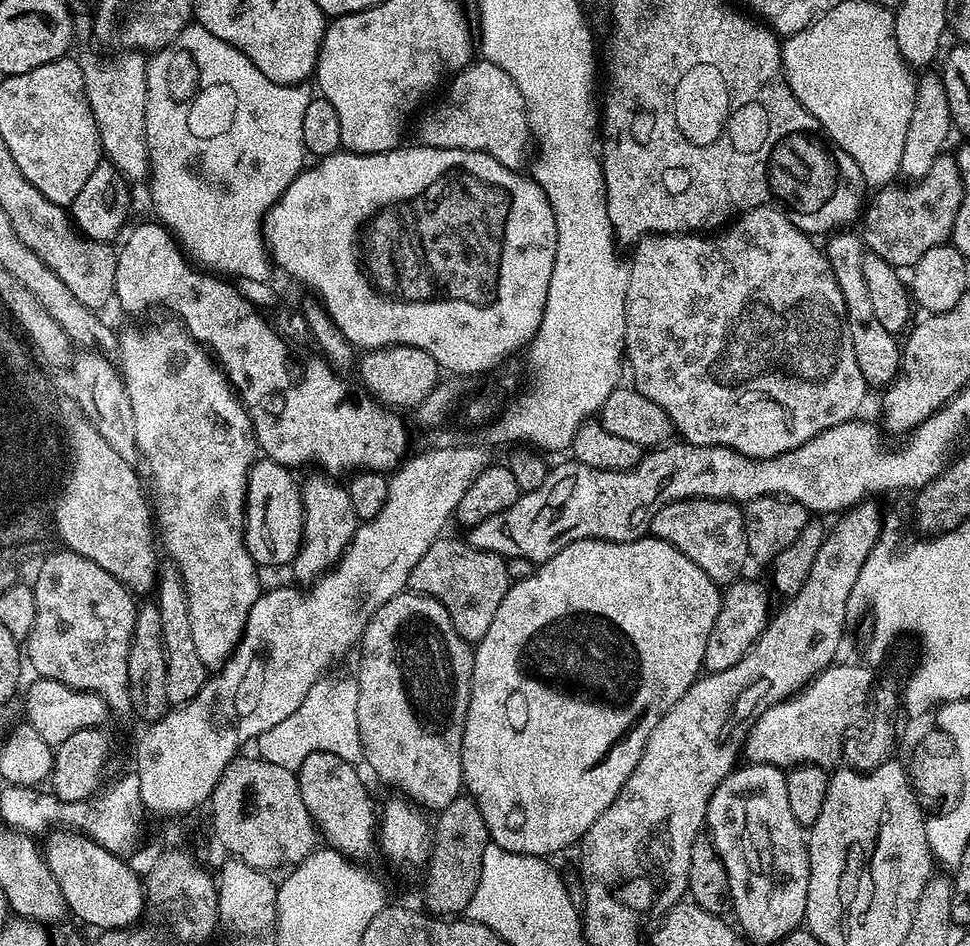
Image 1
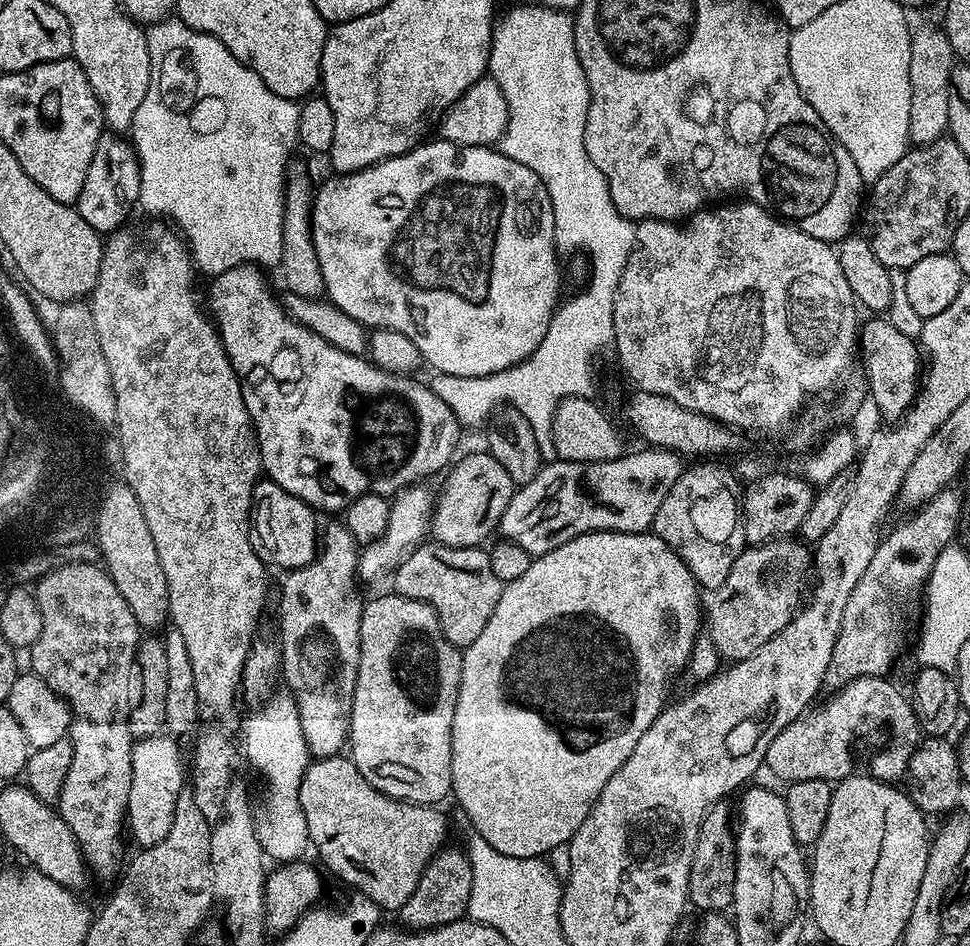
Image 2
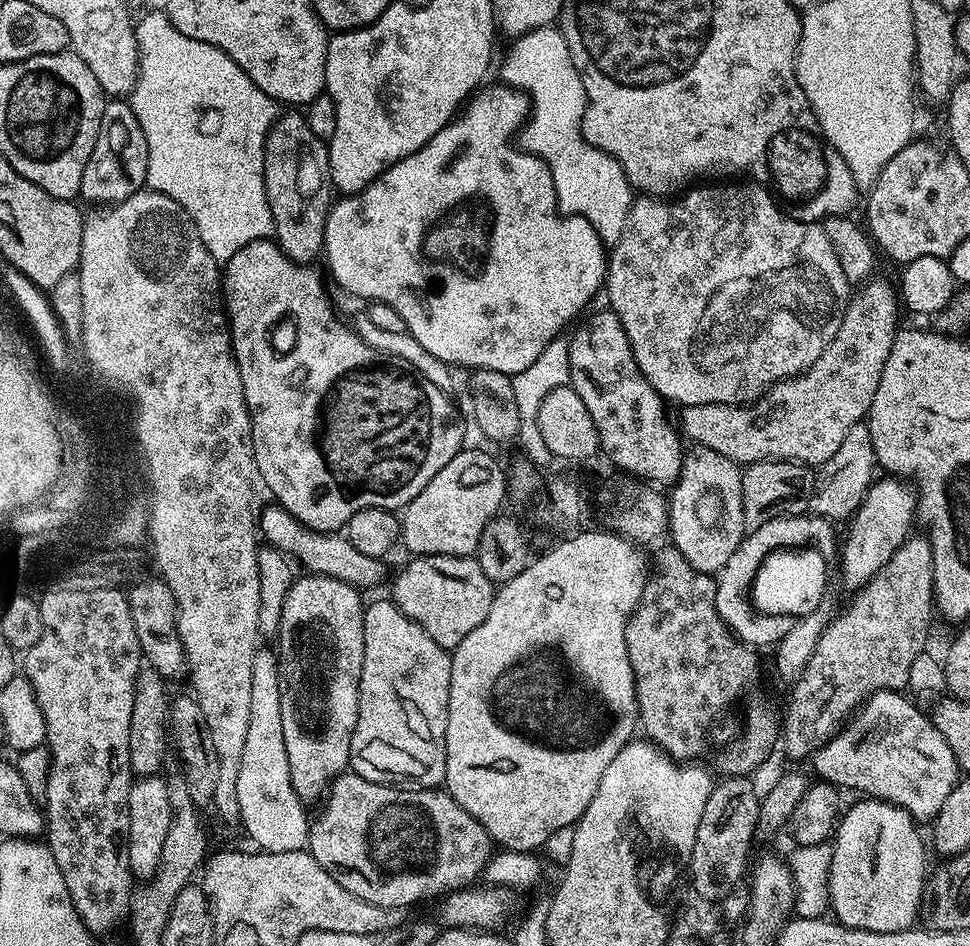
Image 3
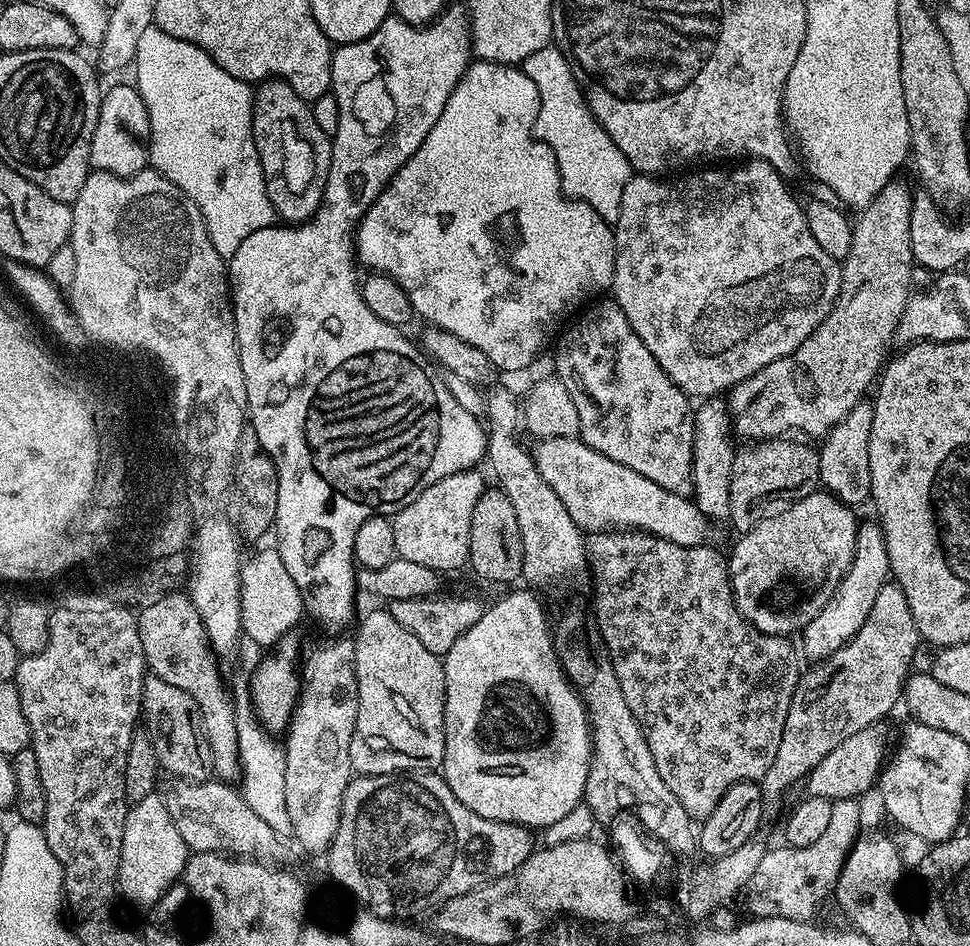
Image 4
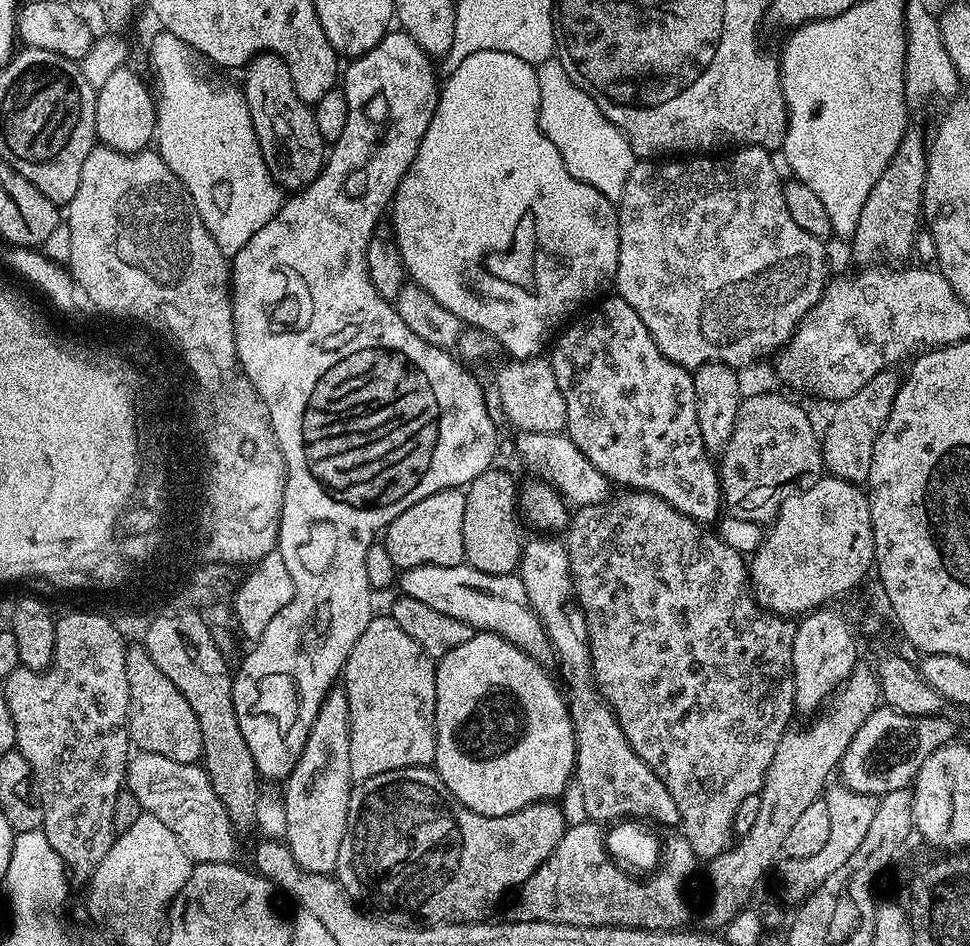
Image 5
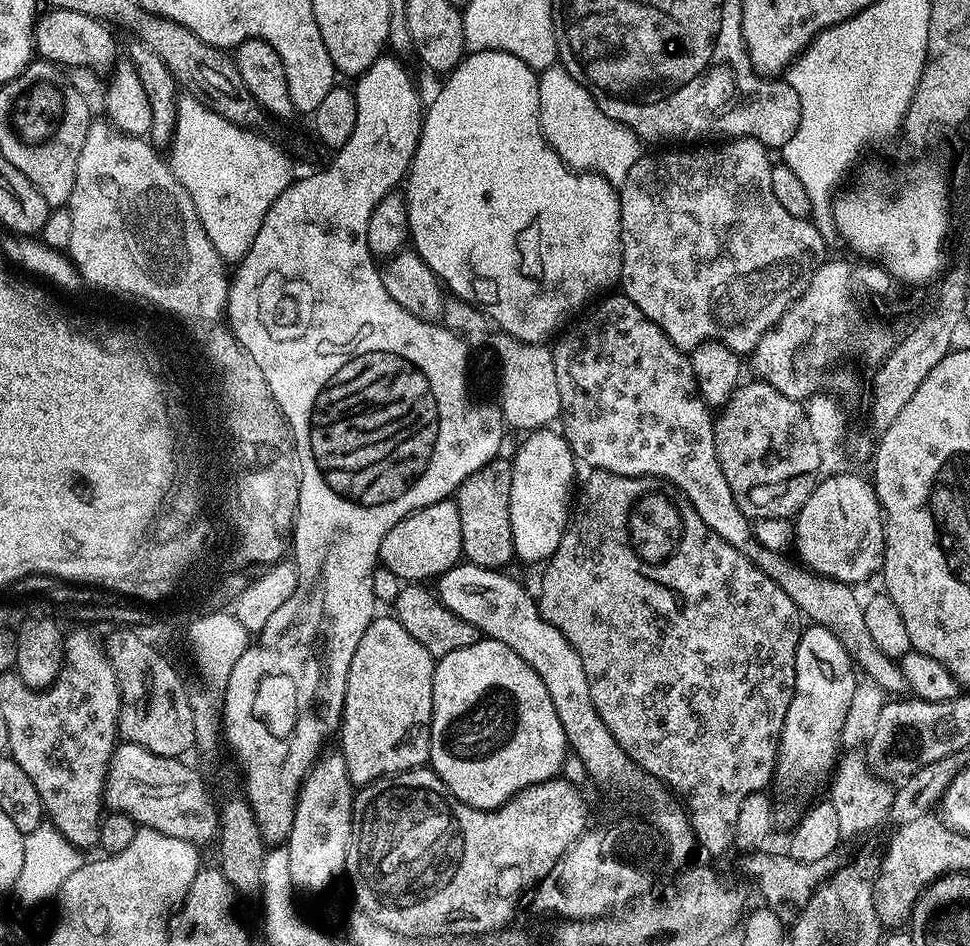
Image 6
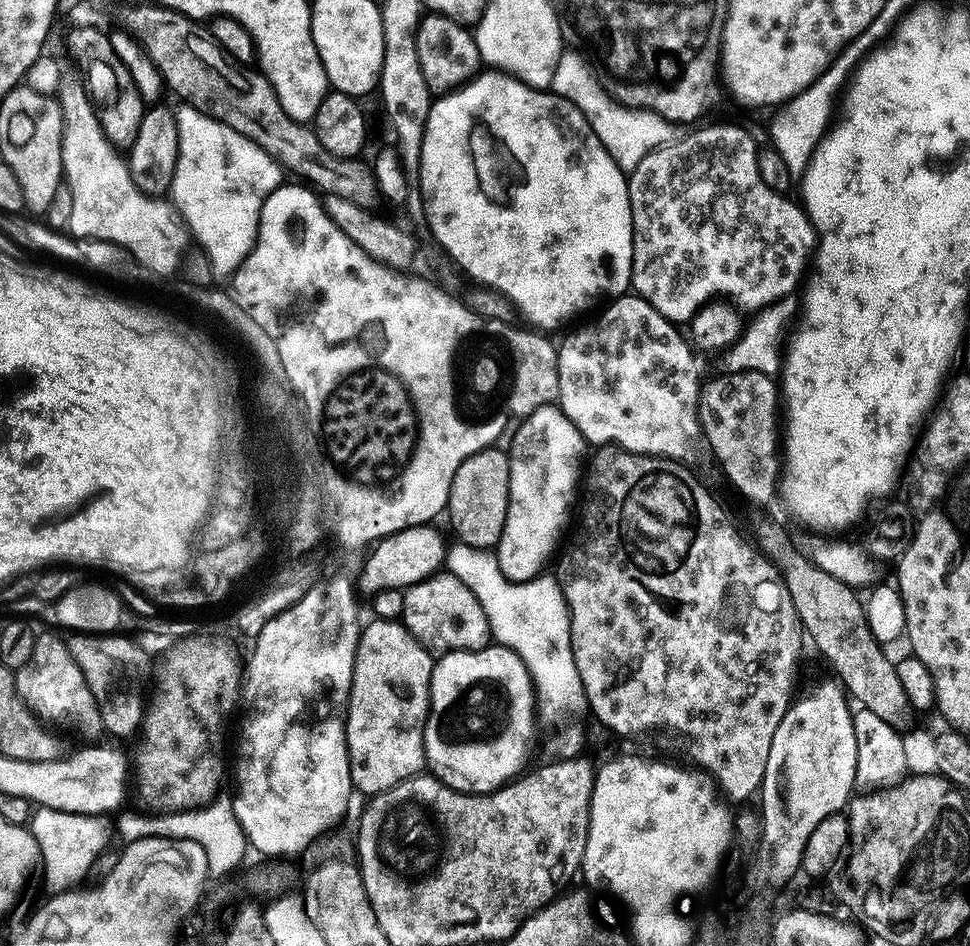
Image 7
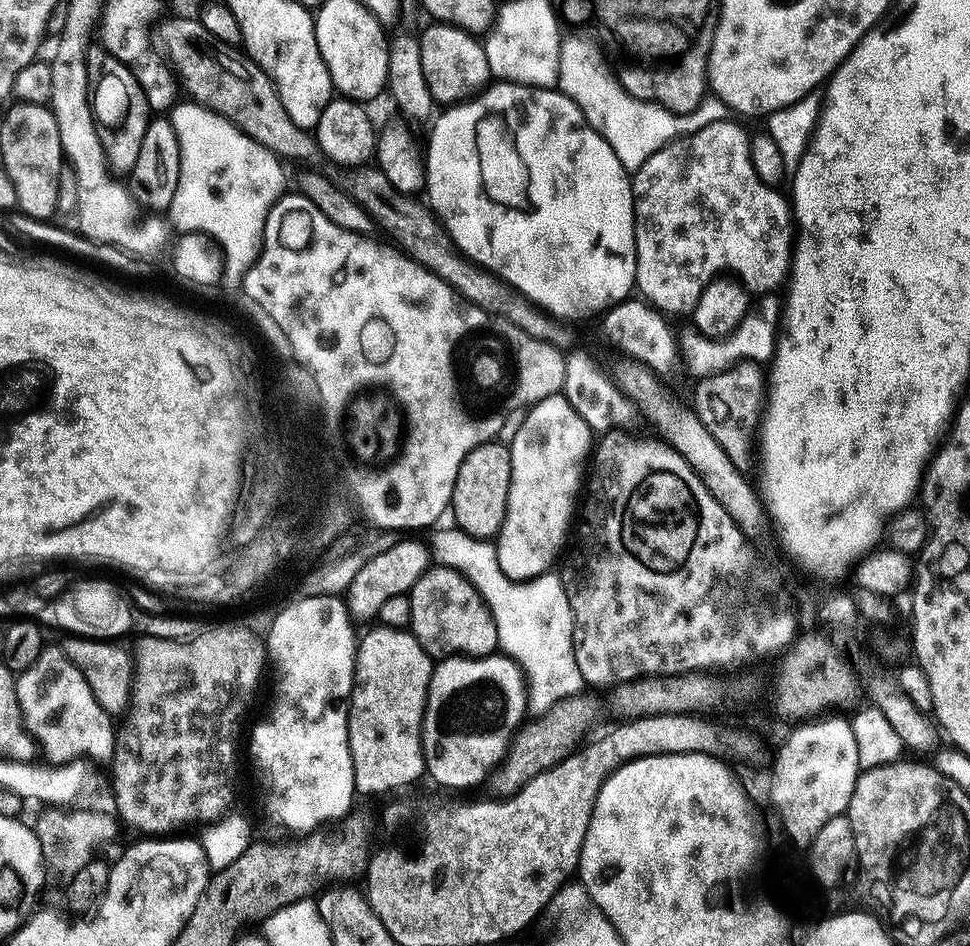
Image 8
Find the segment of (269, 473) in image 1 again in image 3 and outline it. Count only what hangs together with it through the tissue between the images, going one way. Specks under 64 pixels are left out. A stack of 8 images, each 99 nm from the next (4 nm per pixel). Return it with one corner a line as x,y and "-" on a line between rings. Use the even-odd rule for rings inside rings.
272,502
269,505
269,508
261,507
258,512
258,532
265,545
276,548
297,565
300,563
304,567
301,569
309,573
333,576
361,590
367,590
383,582
384,575
388,572
387,563
384,560
366,558
366,554
354,550
354,546
350,546
347,535
316,532
312,528
307,528
305,524
300,524
298,518
291,516
279,504

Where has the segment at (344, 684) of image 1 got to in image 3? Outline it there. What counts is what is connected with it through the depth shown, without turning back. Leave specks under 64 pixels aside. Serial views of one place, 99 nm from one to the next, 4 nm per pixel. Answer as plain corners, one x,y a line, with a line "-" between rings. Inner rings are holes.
264,646
257,647
256,657
254,658
254,674
252,675
252,689
250,690
250,731
246,733
246,750
242,750
242,770
238,770
238,802
240,803
240,821
242,828
248,831
248,836
253,840
255,847
262,852
289,852
290,850
298,850
299,848
307,849
310,844
310,816
303,812
302,809
296,808
298,801
296,799
296,791
292,785
290,778
290,766
286,758
286,746
282,738
282,714
280,713
280,691
276,685
276,669
272,667
277,663
278,656
275,651
272,652

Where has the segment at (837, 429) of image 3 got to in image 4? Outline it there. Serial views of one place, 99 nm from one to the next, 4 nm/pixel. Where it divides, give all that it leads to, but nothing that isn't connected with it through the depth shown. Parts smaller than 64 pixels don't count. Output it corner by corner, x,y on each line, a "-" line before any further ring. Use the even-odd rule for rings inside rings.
900,178
889,180
882,190
855,217
852,225
852,242
850,254
840,264
840,289
838,298
832,303
830,314
786,358
770,362
758,374
737,384
727,393
728,415
732,417
732,430
744,442
759,442
799,434
804,438
817,436
823,438
856,404
869,395
870,389
877,383
878,377
889,359
888,346
896,340
896,327
913,291
914,261
910,240
910,224
914,192
911,192

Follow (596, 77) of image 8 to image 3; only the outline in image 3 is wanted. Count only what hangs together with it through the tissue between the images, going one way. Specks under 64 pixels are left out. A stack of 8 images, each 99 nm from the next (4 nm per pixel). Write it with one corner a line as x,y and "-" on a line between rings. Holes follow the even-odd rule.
549,26
515,37
511,44
512,49
505,54
504,61
500,64
500,76
504,79
501,81
509,88
519,88
530,101
530,119
518,133
519,147
531,156
543,160
550,170
550,178
556,191
556,207
561,213
586,218
586,222
590,222
590,226
598,230
605,245
616,244
618,238
622,238
622,230
626,230
626,218
632,209
634,189
628,183
622,166
613,156
598,151
584,141
580,127
588,99
582,78
574,66
574,58
570,58
570,46
566,46
566,38
562,38
559,27

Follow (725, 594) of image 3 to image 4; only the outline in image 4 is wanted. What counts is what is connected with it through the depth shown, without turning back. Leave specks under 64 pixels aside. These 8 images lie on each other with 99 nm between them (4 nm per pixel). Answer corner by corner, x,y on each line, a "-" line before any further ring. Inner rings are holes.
817,490
810,493
805,493
806,496
774,516
763,515
756,526
751,525
746,530
749,531
733,546
731,552
729,550
726,558
732,597
739,612
759,632
768,633
771,636
790,636
793,635
792,632
803,631
803,628
818,616
819,610
822,610
829,601
830,594
837,588
838,582
845,576
854,558
854,542
857,541
859,528
858,519
856,520
853,514
855,511
828,492
-
783,578
816,584
820,588
816,589
806,602
788,612
771,612
770,609
760,606
764,596
770,593

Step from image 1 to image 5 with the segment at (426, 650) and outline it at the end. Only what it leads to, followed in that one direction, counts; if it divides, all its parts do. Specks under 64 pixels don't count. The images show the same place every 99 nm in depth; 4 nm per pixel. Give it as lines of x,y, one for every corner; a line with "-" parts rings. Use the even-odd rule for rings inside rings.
373,615
372,621
362,630
354,650
344,663
342,687
350,706
350,770
353,781
359,782
399,768
428,766
436,758
436,664
394,622
391,615

